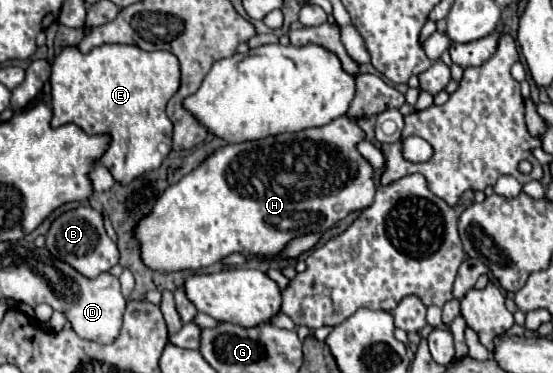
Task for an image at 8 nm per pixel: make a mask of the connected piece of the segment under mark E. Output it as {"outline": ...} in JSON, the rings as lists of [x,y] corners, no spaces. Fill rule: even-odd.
{"outline":[[[102,44],[92,48],[88,54],[80,52],[78,46],[66,46],[52,62],[52,126],[58,128],[62,124],[76,124],[86,134],[110,134],[112,146],[100,158],[116,182],[128,184],[136,176],[156,170],[162,160],[168,156],[172,146],[172,122],[166,116],[166,104],[172,94],[180,86],[180,64],[174,54],[168,52],[146,52],[138,46],[128,44]]]}

